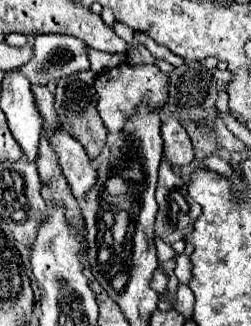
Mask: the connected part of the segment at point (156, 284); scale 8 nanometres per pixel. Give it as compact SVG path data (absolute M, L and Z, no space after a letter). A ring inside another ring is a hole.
M157 266L157 270L155 270L155 276L151 278L151 288L155 288L155 292L163 294L163 292L167 290L167 282L169 282L169 278L167 278L165 270L163 270L161 266Z

